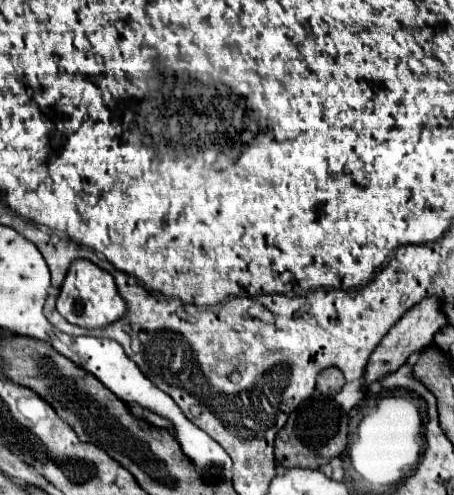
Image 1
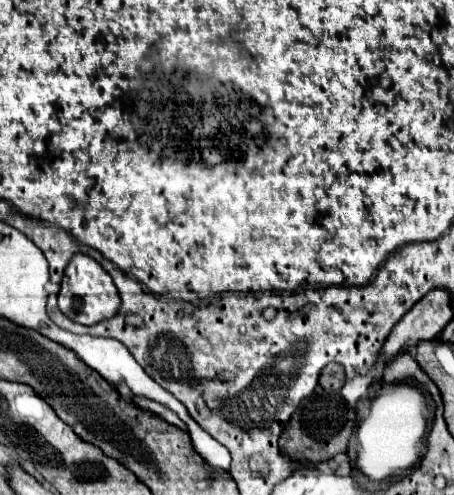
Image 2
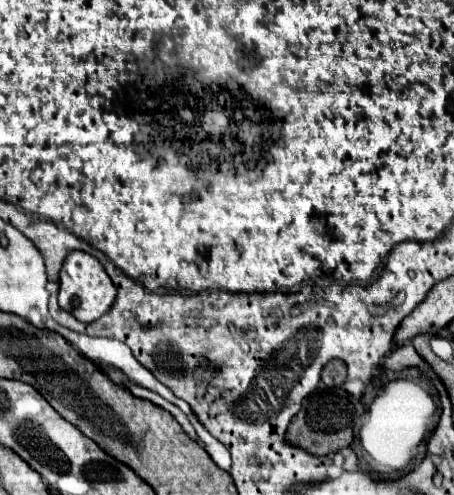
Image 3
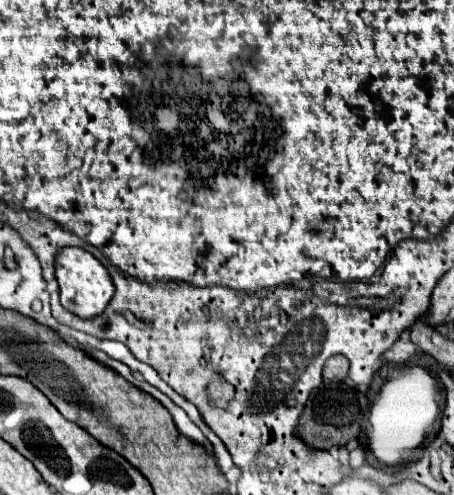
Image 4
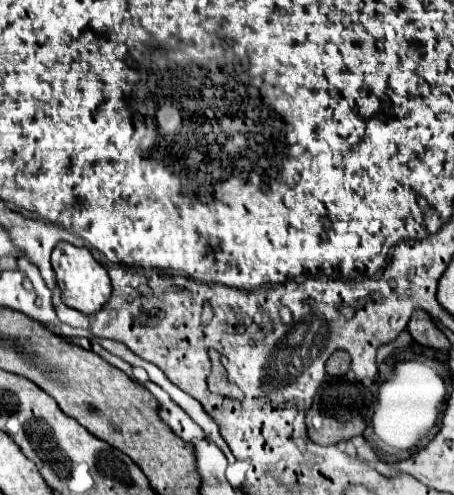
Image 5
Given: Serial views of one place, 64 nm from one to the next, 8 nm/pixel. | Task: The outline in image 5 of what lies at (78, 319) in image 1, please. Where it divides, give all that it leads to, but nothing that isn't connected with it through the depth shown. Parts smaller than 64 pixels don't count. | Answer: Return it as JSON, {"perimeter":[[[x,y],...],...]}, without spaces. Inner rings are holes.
{"perimeter":[[[60,242],[52,252],[52,268],[56,272],[56,280],[62,290],[62,302],[68,308],[74,308],[86,316],[104,308],[104,304],[108,302],[112,294],[112,284],[110,284],[110,276],[106,268],[94,260],[90,250],[72,246],[68,242]]]}

